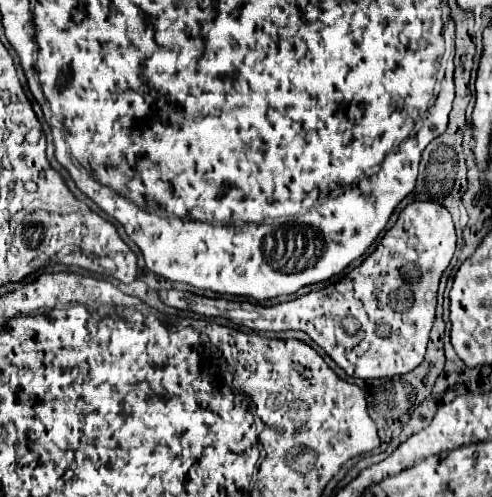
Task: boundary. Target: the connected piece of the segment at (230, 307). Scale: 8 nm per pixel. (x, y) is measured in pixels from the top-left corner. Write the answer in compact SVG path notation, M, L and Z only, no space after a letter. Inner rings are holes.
M415 200L401 210L399 220L383 236L375 252L327 288L269 308L249 302L239 304L223 298L205 298L183 290L161 290L159 298L167 306L203 316L223 316L257 332L301 330L349 376L363 380L391 378L407 374L423 362L435 318L439 278L453 258L455 240L455 226L449 210L435 202ZM345 318L353 318L359 324L353 334L343 326Z

